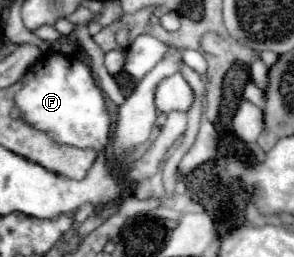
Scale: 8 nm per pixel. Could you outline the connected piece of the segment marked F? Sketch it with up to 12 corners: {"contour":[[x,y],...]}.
{"contour":[[46,54],[16,94],[58,144],[104,150],[112,116],[92,70]]}

